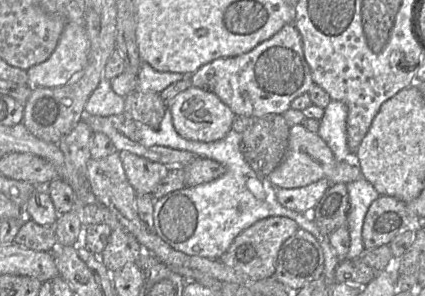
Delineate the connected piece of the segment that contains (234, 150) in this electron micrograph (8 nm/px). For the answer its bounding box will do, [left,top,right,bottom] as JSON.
[135,108,333,259]

